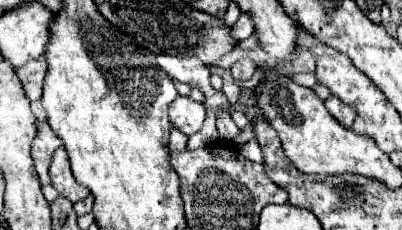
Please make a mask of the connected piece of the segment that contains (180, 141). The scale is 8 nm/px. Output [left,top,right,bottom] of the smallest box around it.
[170,127,188,151]

